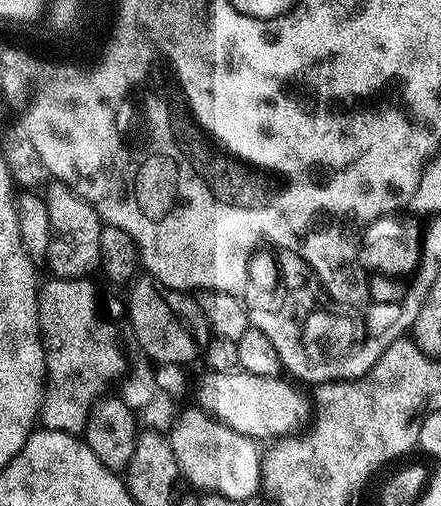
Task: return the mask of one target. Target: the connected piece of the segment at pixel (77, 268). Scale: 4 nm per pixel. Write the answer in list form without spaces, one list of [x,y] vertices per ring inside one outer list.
[[[50,182],[45,185],[44,199],[48,206],[48,218],[52,239],[48,253],[48,265],[55,277],[64,280],[81,280],[101,265],[100,234],[104,227],[98,211],[84,198],[80,198],[66,184]]]

